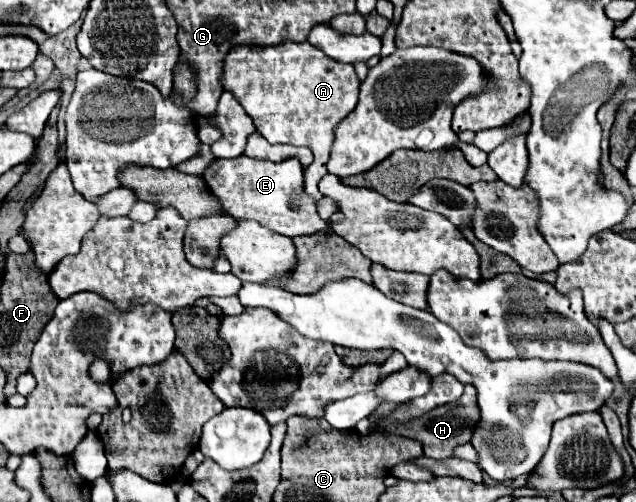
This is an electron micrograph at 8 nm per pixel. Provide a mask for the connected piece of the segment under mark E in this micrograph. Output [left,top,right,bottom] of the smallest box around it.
[203,156,327,238]

